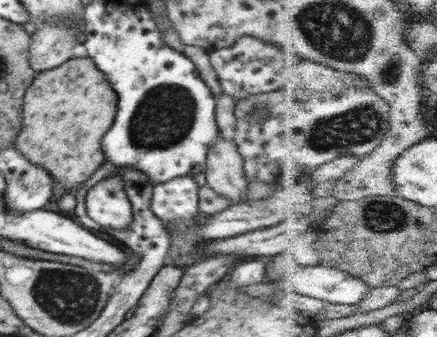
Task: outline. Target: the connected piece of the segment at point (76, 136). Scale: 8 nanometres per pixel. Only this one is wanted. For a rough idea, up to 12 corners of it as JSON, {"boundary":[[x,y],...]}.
{"boundary":[[91,57],[25,92],[17,150],[73,191],[117,94]]}

